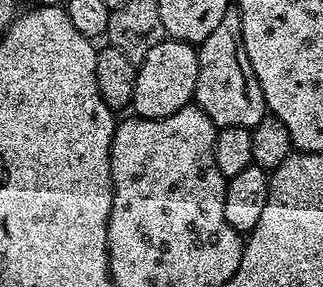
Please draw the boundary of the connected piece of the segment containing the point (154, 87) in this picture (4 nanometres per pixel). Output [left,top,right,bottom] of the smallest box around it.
[130,39,199,119]

